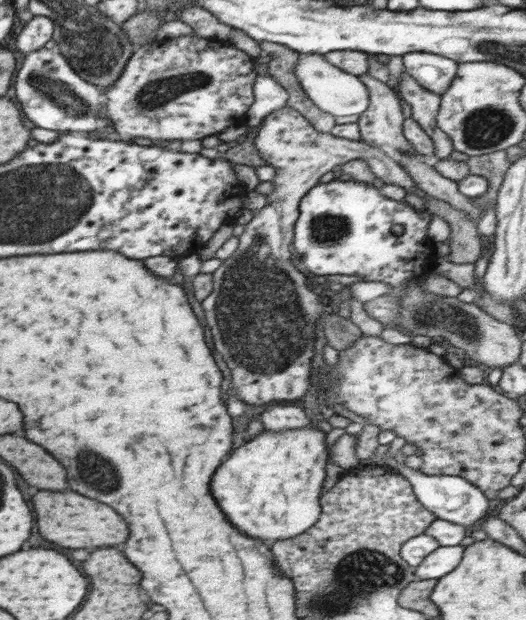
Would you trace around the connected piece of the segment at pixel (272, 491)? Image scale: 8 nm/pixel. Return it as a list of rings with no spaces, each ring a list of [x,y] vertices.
[[[312,425],[280,431],[280,433],[264,431],[264,433],[260,433],[256,439],[252,439],[252,441],[248,441],[246,445],[238,447],[238,449],[228,457],[228,461],[224,461],[224,463],[220,465],[220,469],[216,469],[216,473],[214,473],[214,477],[212,477],[212,483],[210,483],[210,489],[212,489],[212,495],[214,495],[214,499],[218,501],[220,509],[226,513],[226,517],[230,519],[230,523],[232,523],[234,527],[238,527],[240,531],[248,533],[250,537],[262,539],[262,541],[270,547],[270,545],[272,545],[274,541],[278,541],[278,539],[283,540],[299,536],[300,533],[304,533],[318,521],[321,512],[321,495],[323,494],[323,483],[326,477],[326,461],[328,461],[328,455],[329,447],[327,446],[326,433],[318,428],[313,428]]]

